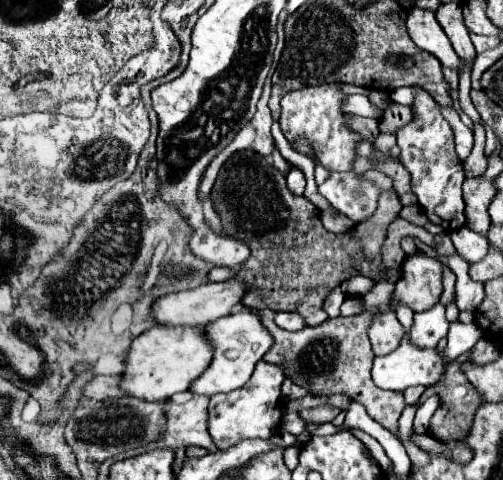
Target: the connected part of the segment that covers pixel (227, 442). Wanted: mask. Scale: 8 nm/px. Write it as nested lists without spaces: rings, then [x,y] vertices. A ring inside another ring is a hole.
[[[258,361],[256,369],[250,377],[250,381],[236,391],[230,391],[226,395],[212,395],[208,405],[208,431],[212,441],[220,451],[226,451],[234,447],[238,441],[244,439],[270,439],[274,431],[278,431],[284,415],[280,387],[284,383],[286,375],[282,367]]]

